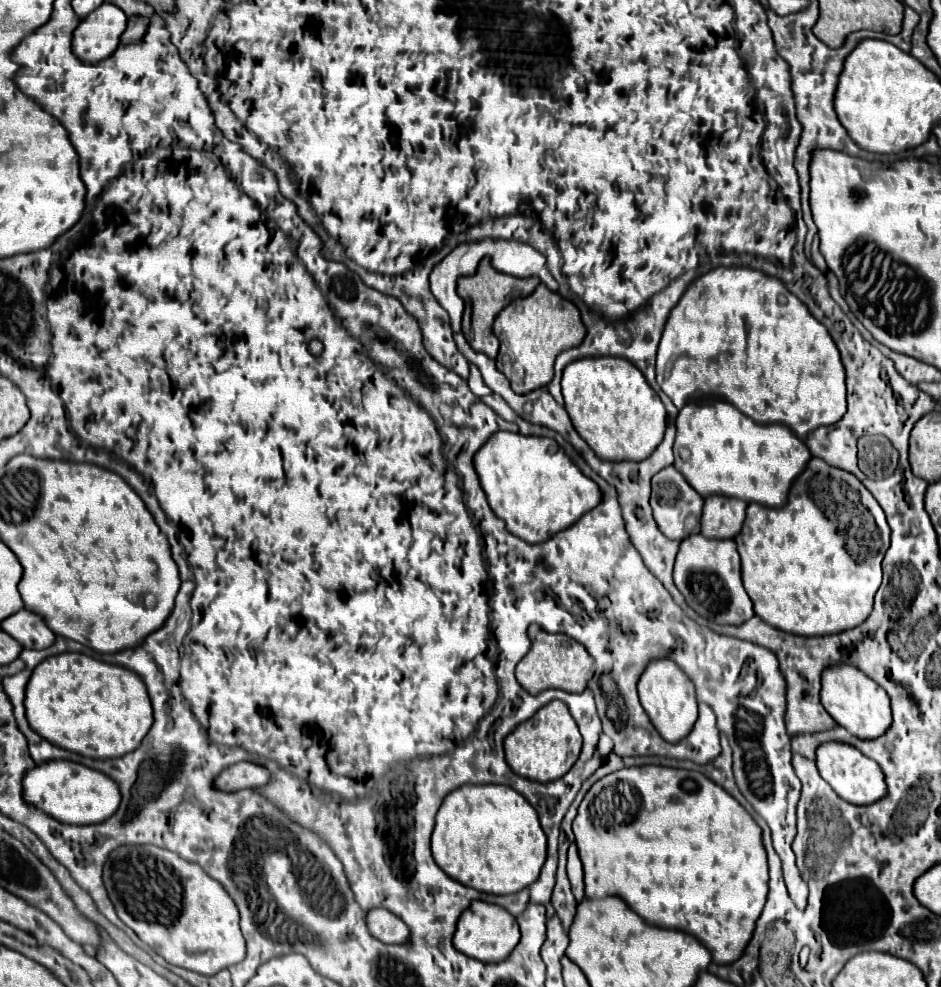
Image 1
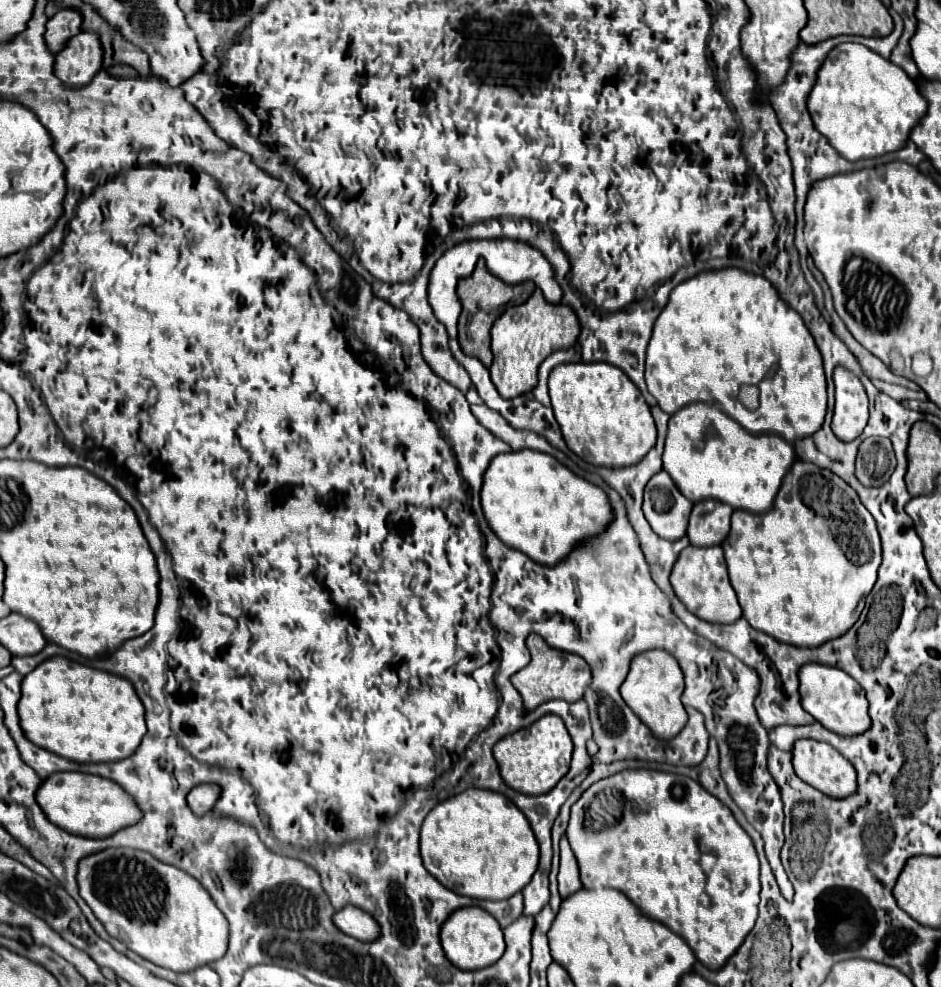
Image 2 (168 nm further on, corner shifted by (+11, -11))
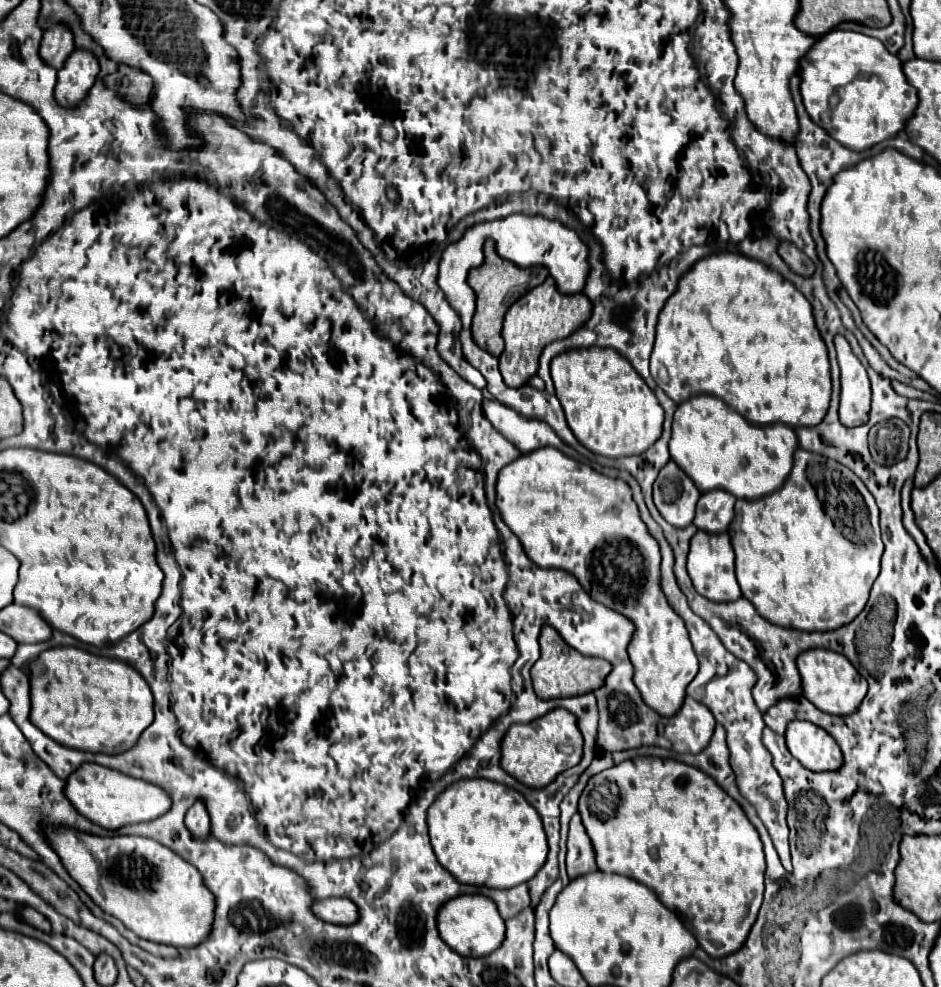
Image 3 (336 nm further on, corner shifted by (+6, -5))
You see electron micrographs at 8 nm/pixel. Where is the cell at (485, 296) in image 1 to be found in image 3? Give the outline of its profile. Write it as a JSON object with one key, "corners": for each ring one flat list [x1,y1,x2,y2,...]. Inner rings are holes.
{"corners":[[486,239,484,255,486,255,484,263,476,269,470,269,470,275,468,275,468,285,476,291,476,297,478,297,476,299,476,315,472,321,472,337,478,343,478,347,482,347,488,353,492,353,494,357,498,357,504,349,504,341,500,337,500,331,502,331,502,319,504,319,506,309,516,299,520,299,526,291,530,291,534,285,540,285,548,277,548,271,544,267,520,269,514,263,498,257,492,239],[512,293,514,293,514,297,512,297]]}

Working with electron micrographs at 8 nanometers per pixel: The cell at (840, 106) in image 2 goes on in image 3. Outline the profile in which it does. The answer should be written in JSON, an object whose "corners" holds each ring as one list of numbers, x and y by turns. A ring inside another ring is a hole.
{"corners":[[834,29,822,35,820,39,816,39,816,43,808,49,808,53,798,61,798,75,800,75,802,101,810,119,822,129,826,129,830,137,834,137,836,141,840,141,842,145,854,151,870,149,872,145,894,137,898,131,904,129,904,123,910,119,910,115,918,105,916,89,906,81,906,75,902,71,902,61,896,55,888,53,888,49,878,39,872,39,856,31],[834,93,840,95,840,103,832,109,830,123,822,123,820,115,828,109,828,99]]}

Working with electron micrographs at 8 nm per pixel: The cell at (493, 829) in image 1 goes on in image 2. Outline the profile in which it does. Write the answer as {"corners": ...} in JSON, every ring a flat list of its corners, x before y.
{"corners":[[467,789,441,801,423,821,421,857,429,873,457,895,501,901,519,893,537,871,539,845,525,815,501,793]]}

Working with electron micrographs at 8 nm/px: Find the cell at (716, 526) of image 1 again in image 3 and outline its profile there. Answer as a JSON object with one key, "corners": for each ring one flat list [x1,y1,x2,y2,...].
{"corners":[[722,489,702,493,696,505,694,525,708,533,728,531,734,519,734,503,736,503,736,497]]}

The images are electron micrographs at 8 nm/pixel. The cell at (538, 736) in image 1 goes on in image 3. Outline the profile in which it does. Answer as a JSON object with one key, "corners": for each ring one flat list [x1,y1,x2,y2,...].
{"corners":[[552,709,544,717,530,723,512,725,502,739,502,769,514,775,520,783,528,787,546,787,556,775,574,767,582,759,582,733,578,729,576,717,566,709]]}

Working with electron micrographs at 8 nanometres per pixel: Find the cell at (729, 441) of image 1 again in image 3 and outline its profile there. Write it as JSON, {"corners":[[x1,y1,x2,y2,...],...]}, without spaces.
{"corners":[[696,395,678,405,672,423,670,457,686,471,696,487,726,489,738,499,758,499,786,481,798,437,792,427,774,423,758,427,740,417,714,395]]}

